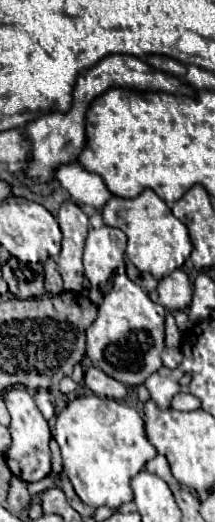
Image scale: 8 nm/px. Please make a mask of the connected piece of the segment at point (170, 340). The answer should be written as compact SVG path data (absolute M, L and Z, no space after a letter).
M167 313L167 321L165 321L165 345L167 347L179 347L181 341L181 333L175 325L175 319L171 313Z

